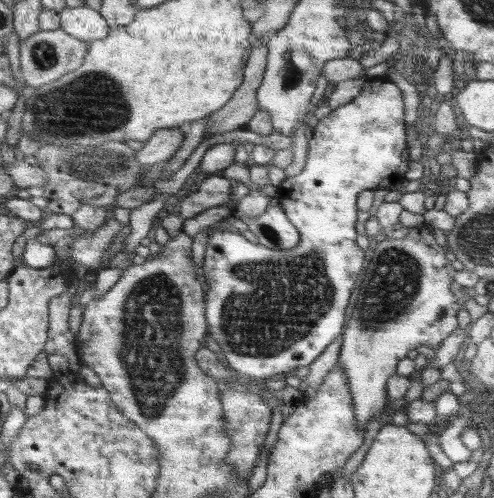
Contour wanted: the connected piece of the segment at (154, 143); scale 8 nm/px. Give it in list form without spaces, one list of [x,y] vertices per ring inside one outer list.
[[[180,127],[156,130],[152,137],[144,141],[143,148],[136,151],[136,161],[147,169],[162,160],[168,160],[178,152],[185,135],[186,132]]]

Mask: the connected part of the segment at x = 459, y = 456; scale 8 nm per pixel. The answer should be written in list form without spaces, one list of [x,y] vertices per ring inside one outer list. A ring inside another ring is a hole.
[[[463,411],[454,415],[446,427],[438,432],[438,438],[440,438],[440,446],[446,454],[446,456],[453,462],[459,463],[467,460],[471,457],[472,452],[468,451],[466,446],[462,444],[460,435],[462,431],[470,424],[468,415]]]

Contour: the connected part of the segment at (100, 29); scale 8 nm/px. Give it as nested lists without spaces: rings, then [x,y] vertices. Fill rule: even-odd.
[[[67,7],[59,12],[60,28],[80,40],[92,41],[107,38],[110,32],[107,19],[100,12],[88,7]]]

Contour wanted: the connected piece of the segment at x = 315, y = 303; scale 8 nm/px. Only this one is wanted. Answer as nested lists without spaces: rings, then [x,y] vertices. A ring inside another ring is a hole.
[[[386,76],[375,77],[367,80],[362,86],[362,92],[349,102],[332,110],[327,116],[320,119],[316,127],[313,128],[312,138],[308,142],[308,154],[304,168],[300,174],[287,177],[277,187],[277,199],[279,205],[283,207],[284,213],[291,219],[296,228],[300,229],[302,234],[299,246],[291,250],[271,250],[271,248],[261,246],[259,243],[251,239],[247,234],[238,232],[229,227],[214,231],[208,237],[208,246],[206,248],[206,257],[204,258],[204,266],[202,268],[202,276],[205,282],[208,282],[207,292],[207,321],[209,336],[220,346],[219,353],[221,359],[230,368],[229,370],[238,378],[247,380],[258,380],[258,378],[268,378],[276,376],[282,372],[288,372],[294,368],[308,366],[312,364],[322,354],[322,351],[336,338],[342,334],[342,326],[344,326],[344,312],[348,308],[348,300],[350,300],[350,292],[354,288],[354,282],[358,280],[358,274],[365,265],[365,251],[356,246],[356,200],[358,194],[364,190],[373,190],[375,188],[388,189],[396,187],[407,181],[406,171],[411,161],[410,147],[407,143],[407,126],[406,126],[406,110],[404,108],[403,91],[400,90],[395,83],[390,82]]]

